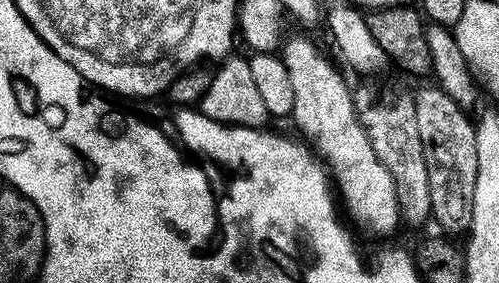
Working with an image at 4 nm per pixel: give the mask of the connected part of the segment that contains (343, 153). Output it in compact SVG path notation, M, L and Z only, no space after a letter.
M294 36L285 44L286 41L281 45L280 55L284 66L288 66L288 78L292 82L292 121L303 132L305 143L326 165L341 211L348 220L350 215L349 223L374 236L388 235L400 224L396 182L392 182L392 174L388 174L380 158L376 158L376 150L372 150L368 134L364 134L364 126L360 126L351 85L346 85L345 78L333 64L304 37Z

